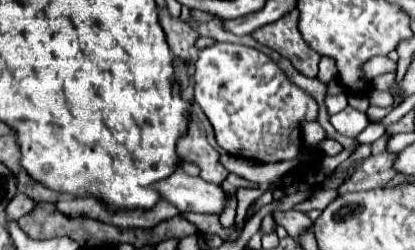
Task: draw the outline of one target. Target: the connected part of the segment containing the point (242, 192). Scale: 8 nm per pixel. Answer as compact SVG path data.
M243 187L237 189L239 207L237 207L237 219L235 219L235 223L239 223L239 227L245 225L245 211L247 211L247 207L249 207L255 199L259 199L261 193L263 193L261 189L243 189Z

